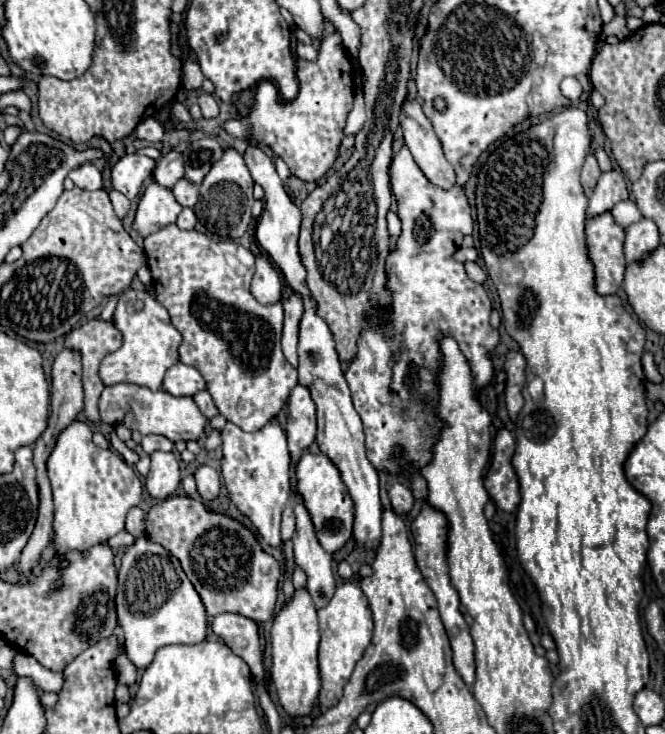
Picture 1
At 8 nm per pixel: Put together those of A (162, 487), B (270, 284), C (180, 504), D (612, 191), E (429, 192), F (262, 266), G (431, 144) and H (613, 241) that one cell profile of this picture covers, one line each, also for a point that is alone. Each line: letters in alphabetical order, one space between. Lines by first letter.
A
B F
C
D
E
G
H

